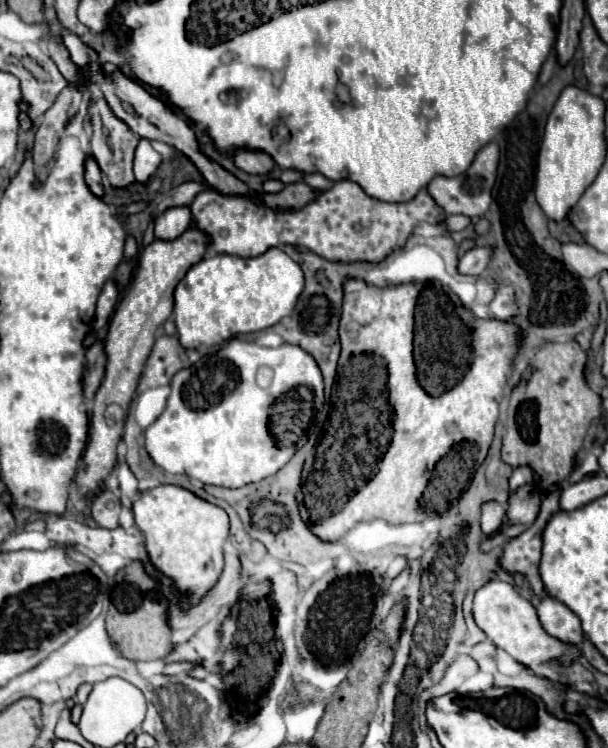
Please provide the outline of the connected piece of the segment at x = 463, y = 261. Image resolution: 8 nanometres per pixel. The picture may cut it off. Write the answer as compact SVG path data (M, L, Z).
M474 246L460 258L460 272L462 274L474 274L480 276L486 272L490 258L492 258L492 248L490 246Z

